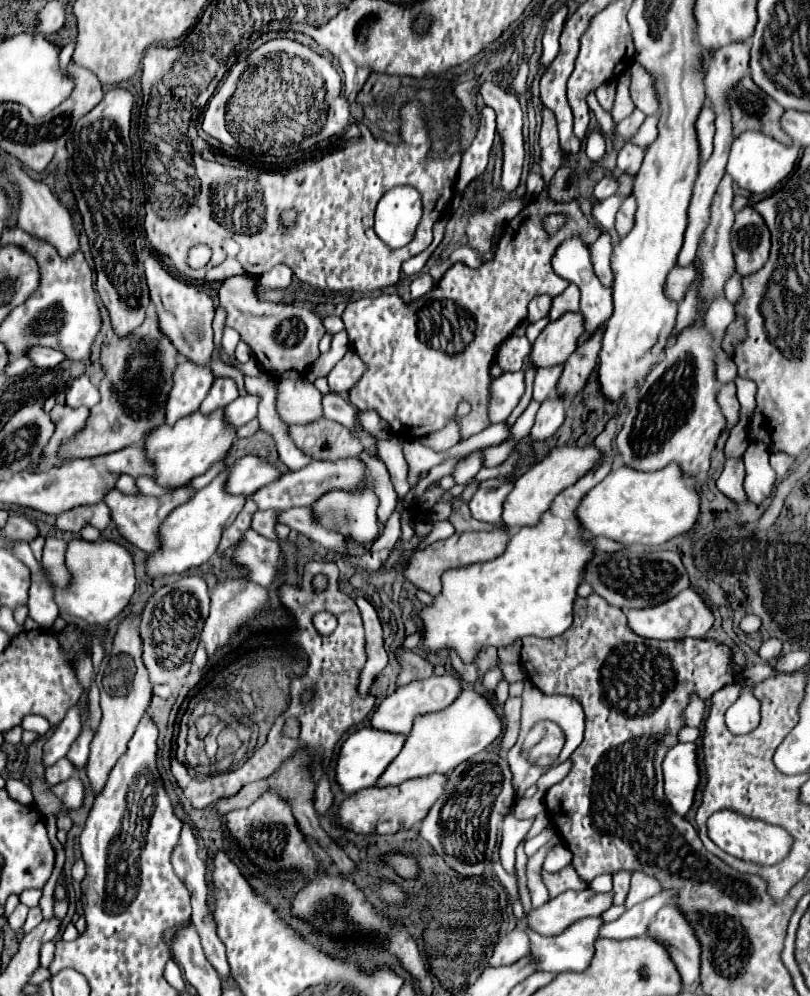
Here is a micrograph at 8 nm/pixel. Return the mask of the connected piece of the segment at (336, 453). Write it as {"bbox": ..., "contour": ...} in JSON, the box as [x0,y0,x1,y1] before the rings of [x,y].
{"bbox":[289,419,363,461],"contour":[[[319,419],[309,425],[291,425],[289,435],[293,443],[313,461],[337,461],[357,457],[363,445],[337,421]]]}

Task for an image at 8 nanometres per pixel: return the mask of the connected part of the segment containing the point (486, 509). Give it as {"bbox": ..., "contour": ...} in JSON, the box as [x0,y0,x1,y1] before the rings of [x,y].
{"bbox":[469,483,513,523],"contour":[[[503,483],[501,487],[491,491],[477,491],[469,501],[469,509],[473,517],[485,523],[499,523],[503,499],[509,495],[511,489],[513,489],[513,483]]]}

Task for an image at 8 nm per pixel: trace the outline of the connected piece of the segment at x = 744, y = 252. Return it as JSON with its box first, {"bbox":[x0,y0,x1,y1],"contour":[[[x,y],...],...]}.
{"bbox":[731,205,769,275],"contour":[[[747,205],[735,215],[731,231],[731,251],[739,275],[751,275],[769,259],[769,229],[763,217]]]}

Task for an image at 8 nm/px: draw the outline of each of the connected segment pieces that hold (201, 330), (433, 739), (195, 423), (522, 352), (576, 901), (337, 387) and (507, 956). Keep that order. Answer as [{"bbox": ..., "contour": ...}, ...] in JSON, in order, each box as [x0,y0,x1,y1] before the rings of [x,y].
[{"bbox":[145,255,215,365],"contour":[[[155,255],[147,257],[145,277],[147,277],[149,293],[151,293],[151,303],[155,305],[155,311],[157,311],[159,329],[167,339],[171,339],[171,343],[183,357],[187,357],[199,365],[207,365],[209,357],[215,349],[213,347],[213,329],[211,329],[211,321],[213,321],[213,313],[215,313],[213,299],[203,289],[181,283],[181,281],[173,279],[173,276],[167,272]]]},{"bbox":[377,689,501,787],"contour":[[[465,689],[447,709],[441,709],[439,713],[419,715],[419,719],[413,721],[411,733],[407,735],[401,753],[389,763],[389,767],[377,779],[377,787],[399,785],[407,779],[427,777],[433,773],[447,775],[447,771],[453,771],[459,763],[487,749],[501,735],[501,731],[501,719],[493,711],[491,703],[477,691]]]},{"bbox":[143,409,233,489],"contour":[[[223,409],[215,411],[215,415],[209,417],[203,417],[197,411],[179,419],[179,423],[175,425],[159,425],[153,431],[149,431],[143,439],[143,449],[155,469],[155,483],[161,487],[179,489],[187,485],[191,479],[203,475],[215,461],[223,459],[233,439],[233,429],[227,423],[223,423]]]},{"bbox":[495,337,529,371],"contour":[[[511,337],[499,347],[495,361],[501,365],[503,371],[521,371],[527,351],[529,351],[527,337]]]},{"bbox":[523,889,613,937],"contour":[[[591,889],[563,891],[561,895],[549,899],[545,905],[531,909],[523,921],[539,935],[551,937],[559,935],[563,929],[575,923],[575,919],[601,915],[603,909],[611,907],[611,899],[613,893],[591,893]]]},{"bbox":[327,349,365,393],"contour":[[[349,349],[347,355],[327,375],[329,387],[335,393],[349,393],[351,387],[363,377],[363,373],[365,373],[365,363],[359,359],[359,355],[353,349]]]},{"bbox":[487,929,527,967],"contour":[[[515,929],[495,943],[493,955],[487,961],[487,965],[489,967],[511,965],[511,963],[515,963],[517,959],[523,957],[523,951],[527,951],[527,933],[521,931],[521,929]]]}]

